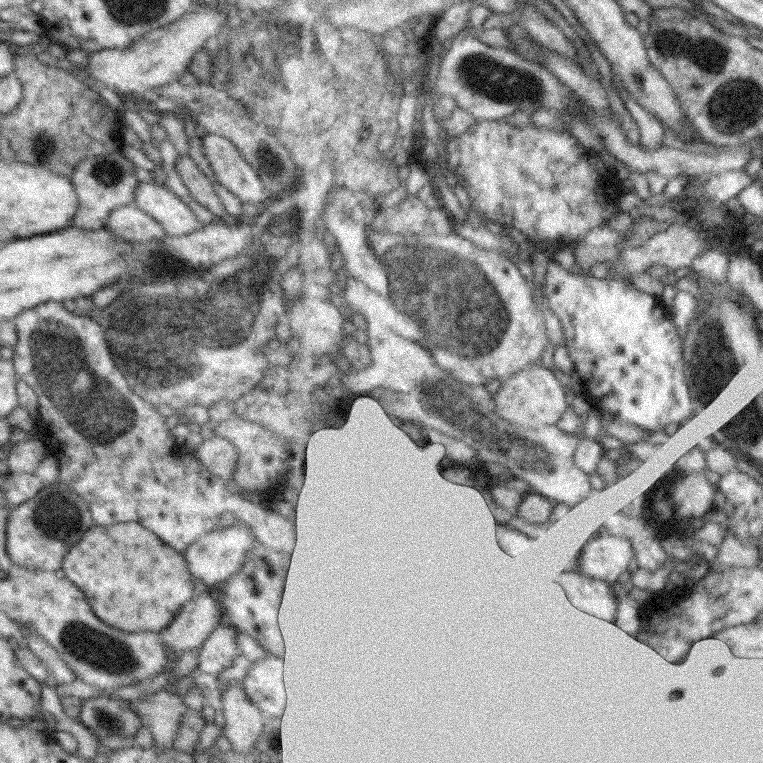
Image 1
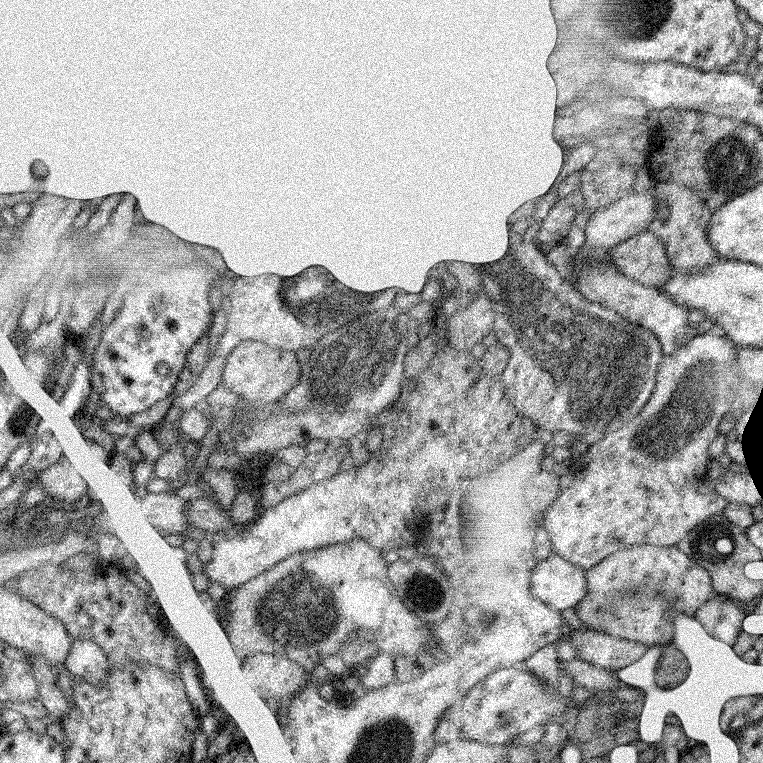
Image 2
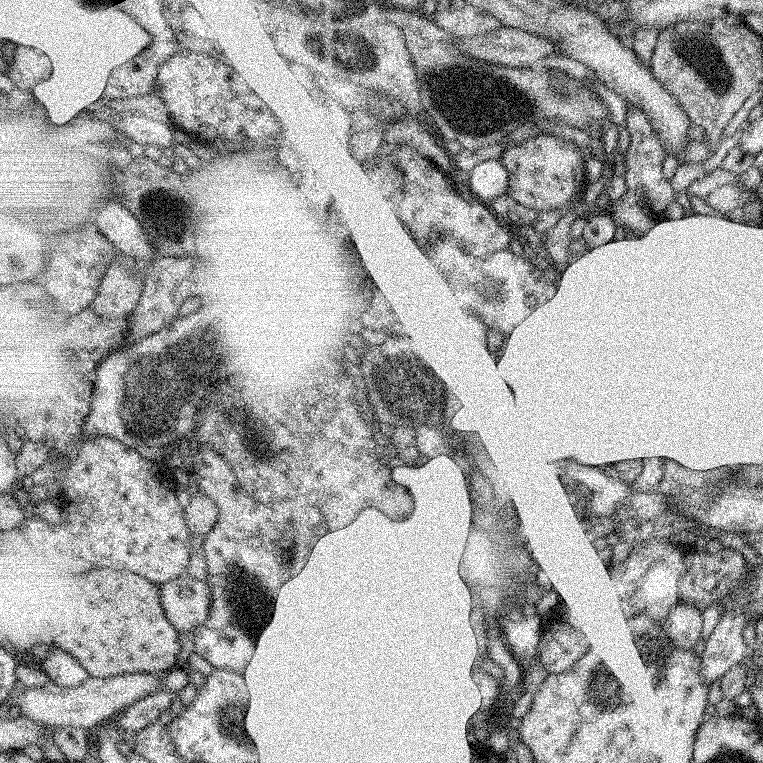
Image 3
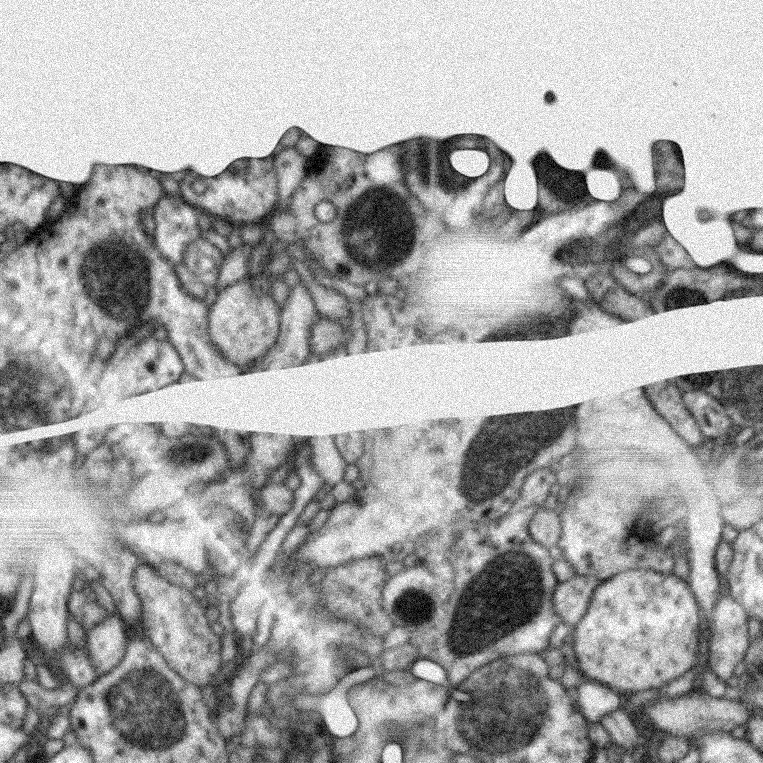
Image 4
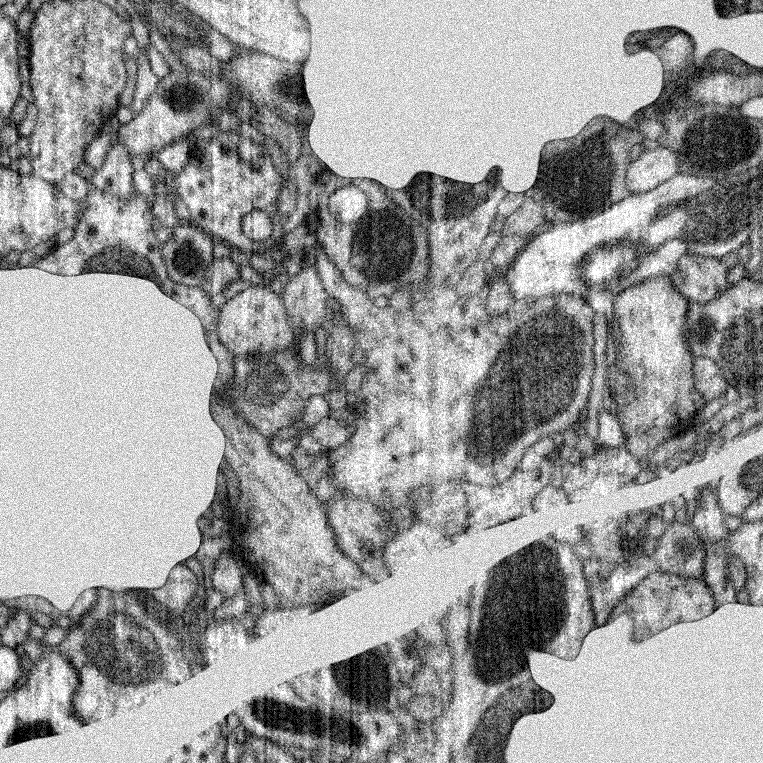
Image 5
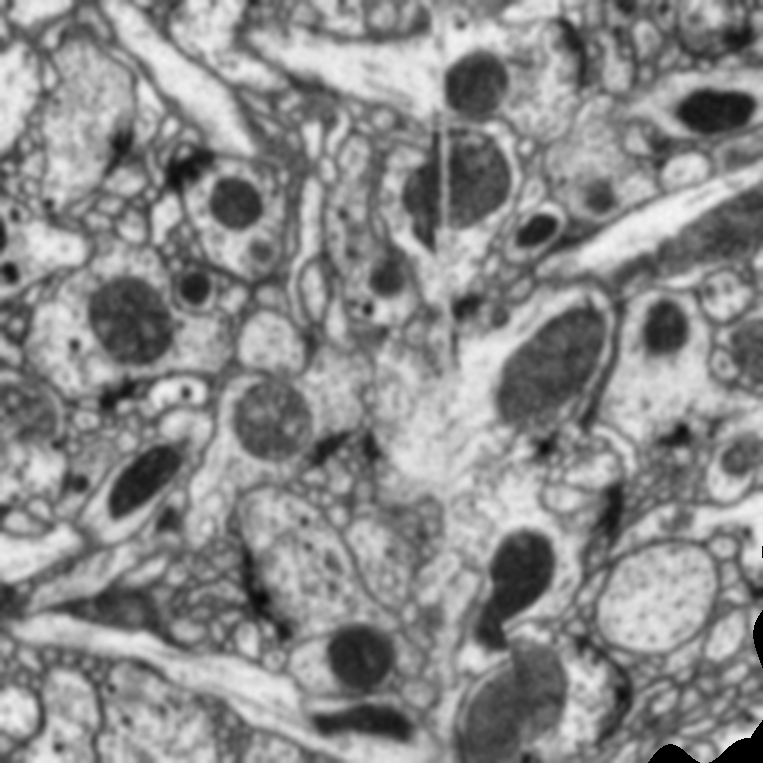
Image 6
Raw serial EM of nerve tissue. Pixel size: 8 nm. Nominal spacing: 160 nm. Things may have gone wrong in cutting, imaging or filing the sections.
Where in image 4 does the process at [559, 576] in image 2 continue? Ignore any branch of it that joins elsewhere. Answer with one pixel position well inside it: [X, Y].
[572, 597]

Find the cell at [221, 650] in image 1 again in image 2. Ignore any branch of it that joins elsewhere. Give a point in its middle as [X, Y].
[587, 675]

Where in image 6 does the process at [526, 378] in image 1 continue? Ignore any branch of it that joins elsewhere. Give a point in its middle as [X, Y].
[268, 342]

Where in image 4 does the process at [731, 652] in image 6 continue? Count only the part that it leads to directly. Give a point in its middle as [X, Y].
[731, 640]

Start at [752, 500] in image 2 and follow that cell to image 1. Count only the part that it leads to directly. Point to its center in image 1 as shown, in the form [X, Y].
[24, 458]

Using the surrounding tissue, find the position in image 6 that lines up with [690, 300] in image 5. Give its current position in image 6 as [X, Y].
[699, 308]

